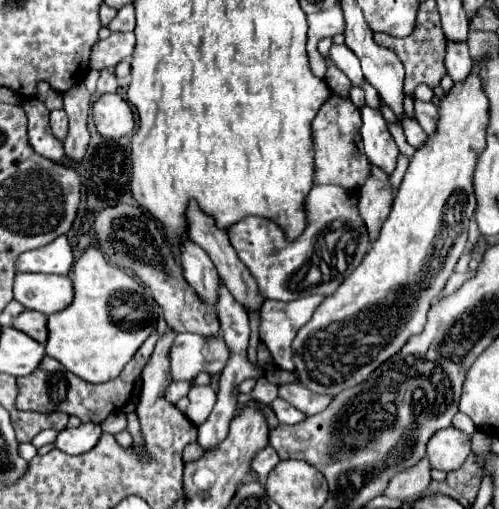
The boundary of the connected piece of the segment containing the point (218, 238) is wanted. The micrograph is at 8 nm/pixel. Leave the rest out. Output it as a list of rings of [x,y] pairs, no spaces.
[[[193,202],[191,208],[187,210],[187,218],[189,218],[189,238],[199,244],[207,254],[209,258],[213,260],[223,284],[227,286],[227,290],[235,296],[235,300],[251,314],[251,312],[259,312],[261,306],[263,306],[263,296],[259,296],[259,286],[255,284],[255,278],[247,272],[247,266],[239,260],[235,248],[231,248],[231,242],[227,238],[227,232],[225,230],[219,230],[213,222],[213,218],[209,218],[207,214],[203,214],[197,204]]]

